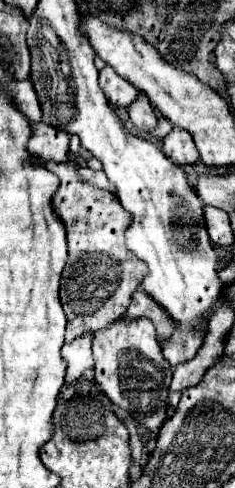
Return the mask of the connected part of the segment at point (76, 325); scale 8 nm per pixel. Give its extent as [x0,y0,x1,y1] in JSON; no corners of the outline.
[29,159,147,343]

